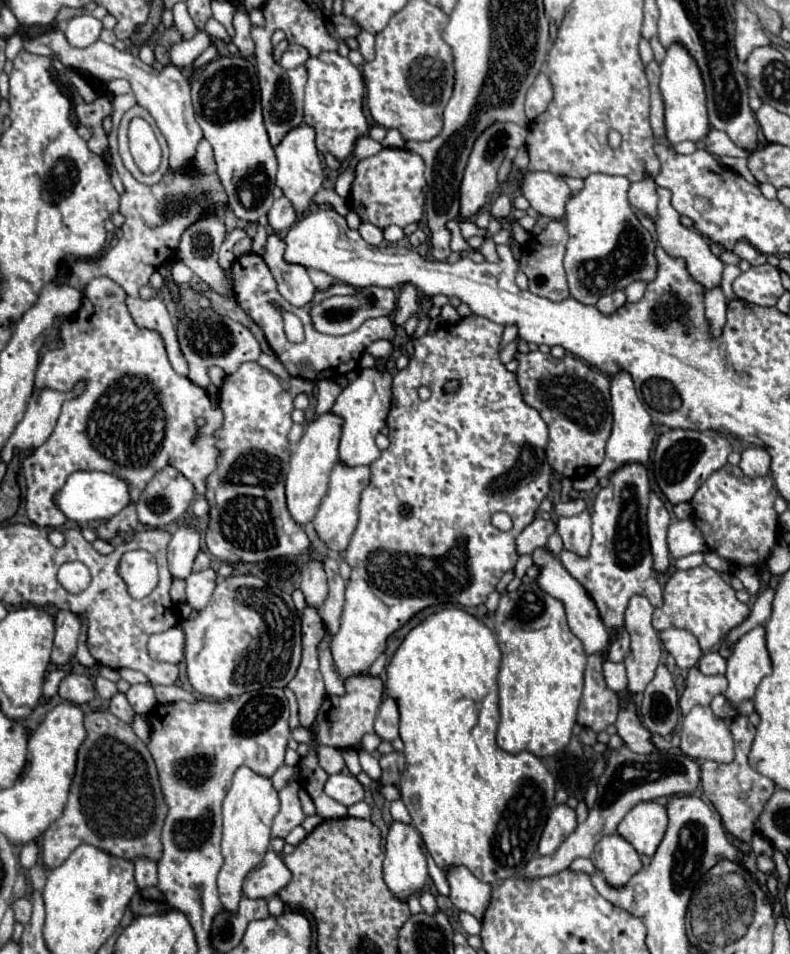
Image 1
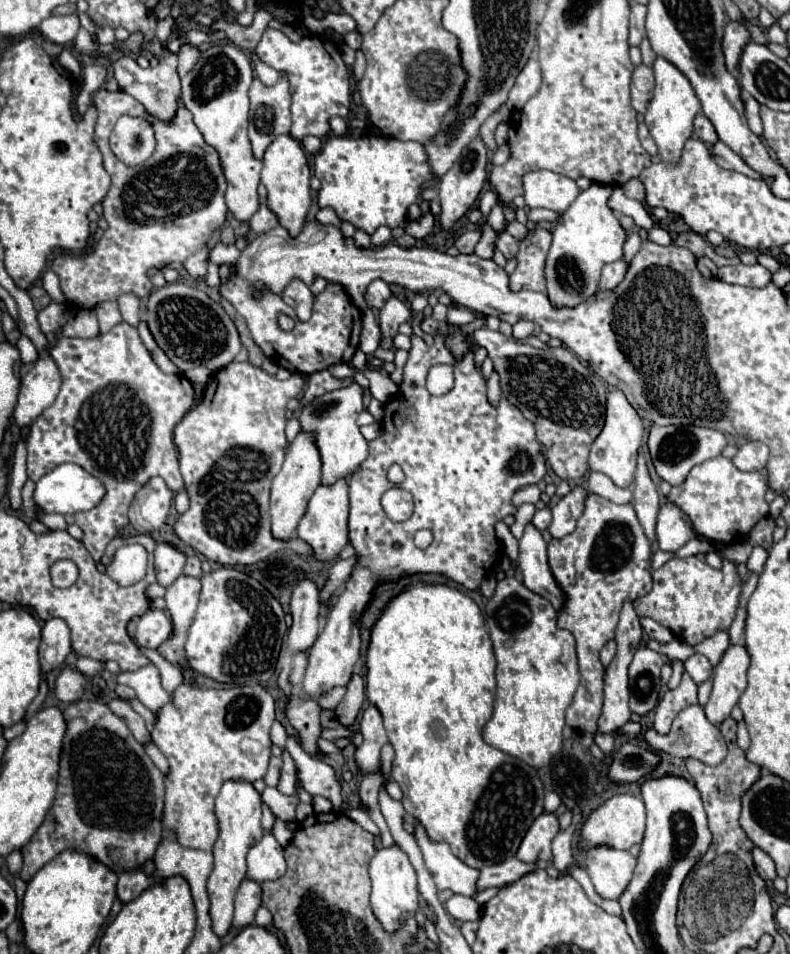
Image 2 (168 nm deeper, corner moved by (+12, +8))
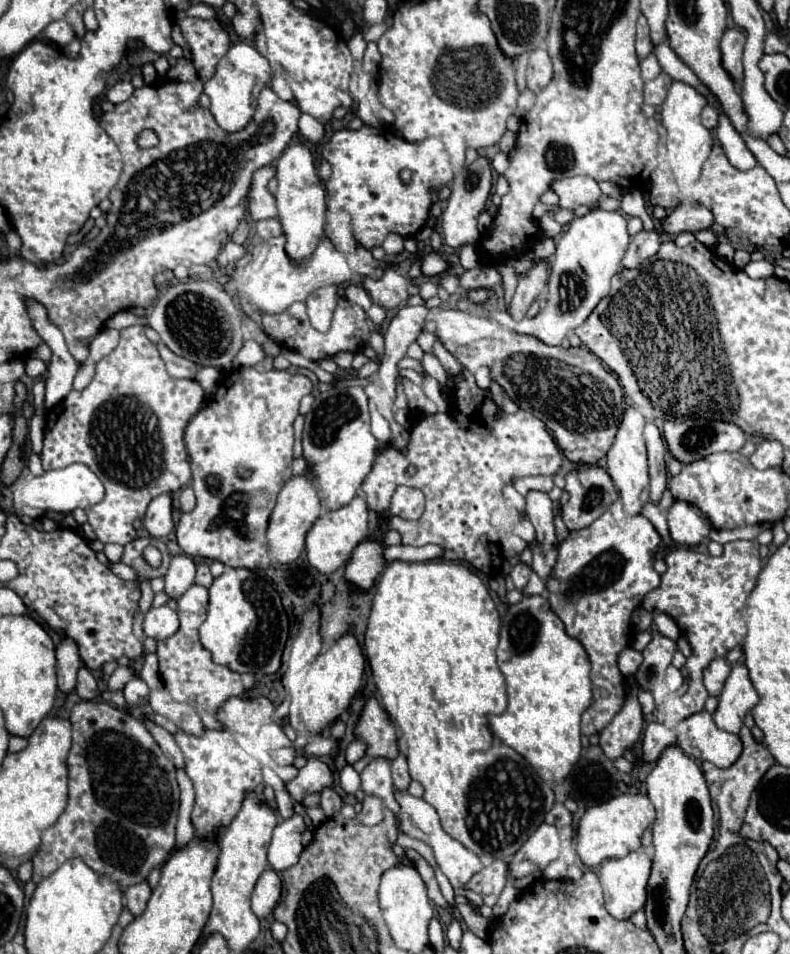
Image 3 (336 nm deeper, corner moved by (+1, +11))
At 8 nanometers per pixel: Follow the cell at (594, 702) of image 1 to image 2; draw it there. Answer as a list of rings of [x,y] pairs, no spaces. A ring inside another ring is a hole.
[[[589,493],[583,515],[577,521],[577,529],[567,537],[553,539],[549,543],[549,565],[567,595],[557,625],[571,631],[577,641],[581,675],[581,683],[575,691],[573,703],[567,709],[565,723],[573,729],[595,733],[603,707],[605,673],[605,667],[599,661],[599,651],[609,639],[615,637],[623,601],[635,601],[651,591],[651,547],[635,517],[633,505],[617,505]]]

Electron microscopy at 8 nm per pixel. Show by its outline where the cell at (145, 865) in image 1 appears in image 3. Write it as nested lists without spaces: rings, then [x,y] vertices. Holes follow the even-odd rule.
[[[140,882],[140,884],[136,884],[136,886],[130,886],[130,888],[124,892],[128,910],[130,910],[130,914],[132,914],[134,918],[140,916],[140,914],[146,910],[150,892],[152,892],[152,890],[150,890],[148,882]]]

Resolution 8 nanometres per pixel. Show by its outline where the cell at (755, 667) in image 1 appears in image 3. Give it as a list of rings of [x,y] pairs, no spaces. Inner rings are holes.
[[[734,666],[722,694],[718,696],[718,708],[712,718],[720,730],[738,734],[744,724],[746,712],[752,710],[756,704],[758,694],[746,674],[746,666]]]

